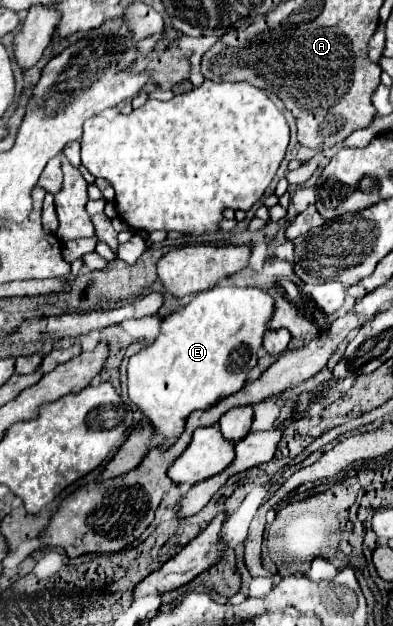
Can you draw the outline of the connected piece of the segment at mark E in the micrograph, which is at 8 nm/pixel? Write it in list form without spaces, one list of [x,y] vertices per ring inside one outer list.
[[[210,287],[196,293],[180,311],[166,315],[158,339],[130,357],[128,395],[164,437],[162,445],[178,437],[192,411],[208,409],[244,387],[248,371],[258,361],[272,313],[272,297],[256,287]]]

